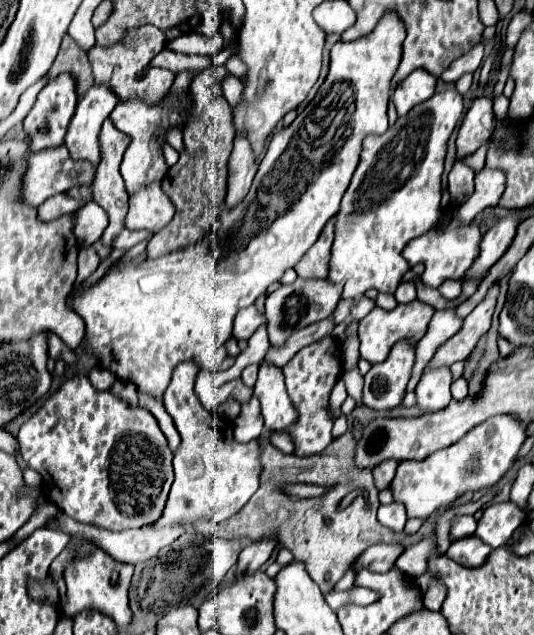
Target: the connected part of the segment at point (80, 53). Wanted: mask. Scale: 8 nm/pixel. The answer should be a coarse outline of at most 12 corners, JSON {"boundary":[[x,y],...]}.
{"boundary":[[68,34],[50,68],[76,78],[78,96],[94,84],[86,52]]}

